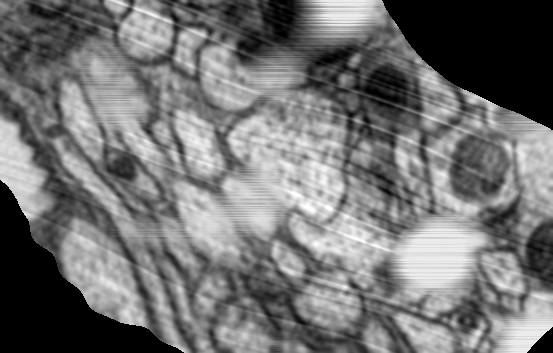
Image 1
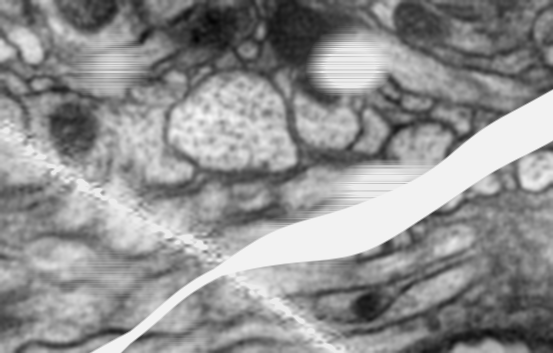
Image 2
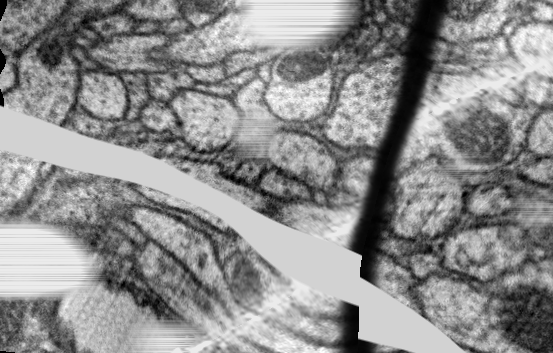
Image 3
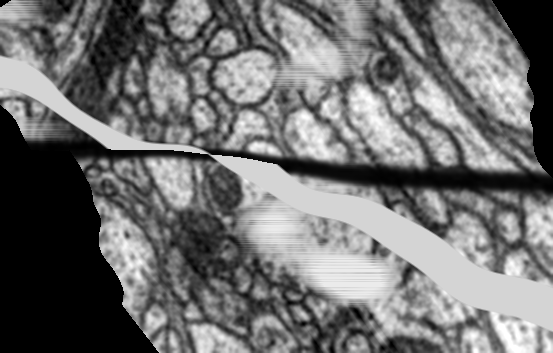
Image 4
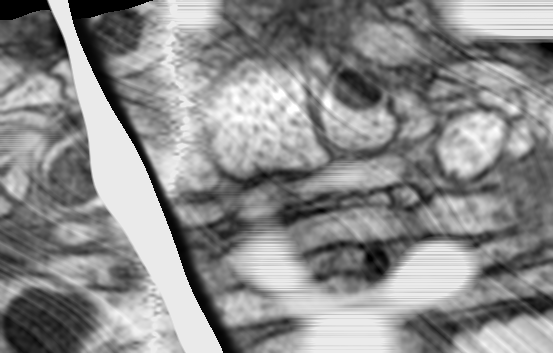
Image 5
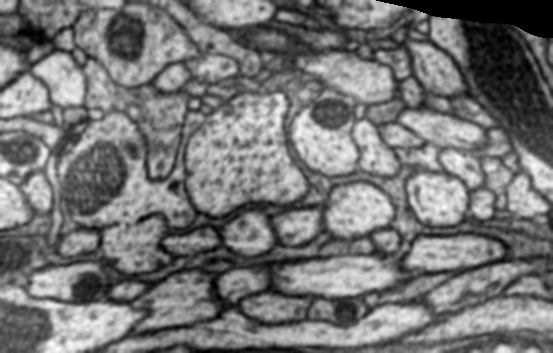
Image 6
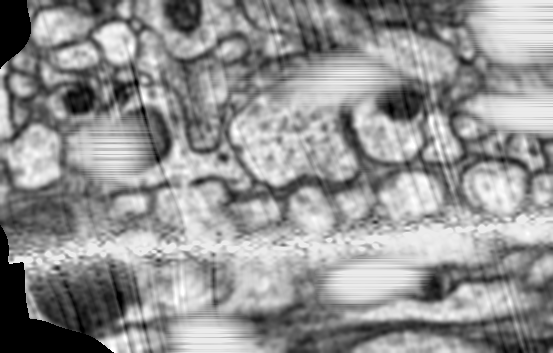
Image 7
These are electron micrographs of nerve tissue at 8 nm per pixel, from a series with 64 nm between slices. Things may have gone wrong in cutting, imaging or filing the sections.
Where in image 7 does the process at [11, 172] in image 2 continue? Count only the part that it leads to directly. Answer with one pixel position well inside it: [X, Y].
[36, 155]

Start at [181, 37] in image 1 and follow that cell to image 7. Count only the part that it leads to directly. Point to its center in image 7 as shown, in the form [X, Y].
[444, 148]

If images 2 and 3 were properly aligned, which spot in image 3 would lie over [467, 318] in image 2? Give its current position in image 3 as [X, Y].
[146, 272]

